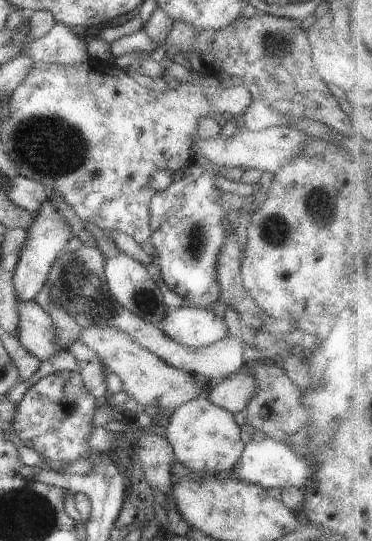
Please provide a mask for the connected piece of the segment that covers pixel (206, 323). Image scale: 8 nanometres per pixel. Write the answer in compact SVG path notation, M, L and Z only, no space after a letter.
M192 306L171 308L158 325L164 334L186 347L208 347L224 339L228 328L213 311Z

